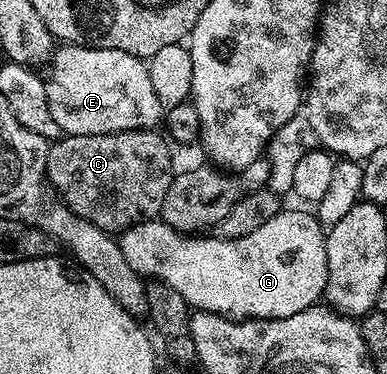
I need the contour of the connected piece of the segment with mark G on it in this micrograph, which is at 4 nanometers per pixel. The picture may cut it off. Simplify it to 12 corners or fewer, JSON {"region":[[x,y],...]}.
{"region":[[279,210],[239,238],[151,220],[128,264],[195,311],[296,316],[325,295],[326,234]]}

